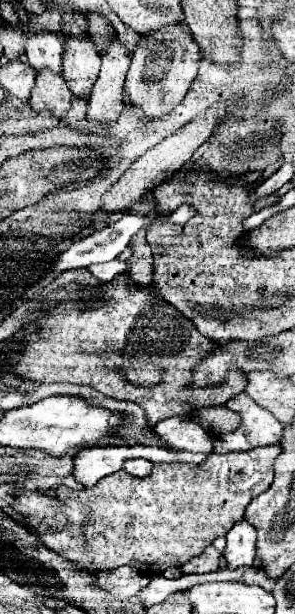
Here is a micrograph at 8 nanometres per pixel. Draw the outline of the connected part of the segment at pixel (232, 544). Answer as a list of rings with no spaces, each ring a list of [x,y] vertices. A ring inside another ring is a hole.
[[[239,521],[235,523],[227,537],[227,547],[225,547],[225,559],[227,559],[227,567],[235,569],[241,565],[253,565],[255,559],[255,541],[257,541],[257,533],[255,529],[251,529],[249,521]]]

